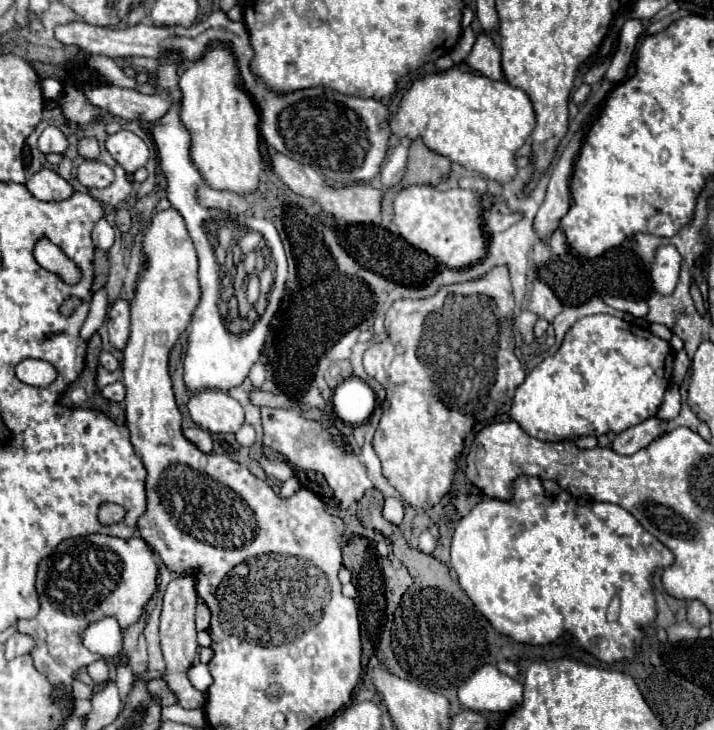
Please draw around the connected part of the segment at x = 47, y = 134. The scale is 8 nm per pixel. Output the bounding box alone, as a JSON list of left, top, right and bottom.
[39,126,69,154]

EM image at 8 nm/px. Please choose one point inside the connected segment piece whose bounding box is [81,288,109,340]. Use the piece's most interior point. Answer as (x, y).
(98, 311)

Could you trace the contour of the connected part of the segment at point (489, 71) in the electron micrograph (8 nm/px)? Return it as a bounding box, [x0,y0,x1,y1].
[467,32,503,80]

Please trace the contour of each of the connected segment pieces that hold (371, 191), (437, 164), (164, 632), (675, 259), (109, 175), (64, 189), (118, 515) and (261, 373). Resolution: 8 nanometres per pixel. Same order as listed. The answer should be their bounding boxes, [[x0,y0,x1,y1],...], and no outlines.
[[273,154,383,224],[401,140,451,188],[161,570,205,710],[651,246,681,294],[77,160,113,188],[25,168,75,202],[99,504,125,524],[249,362,265,388]]

